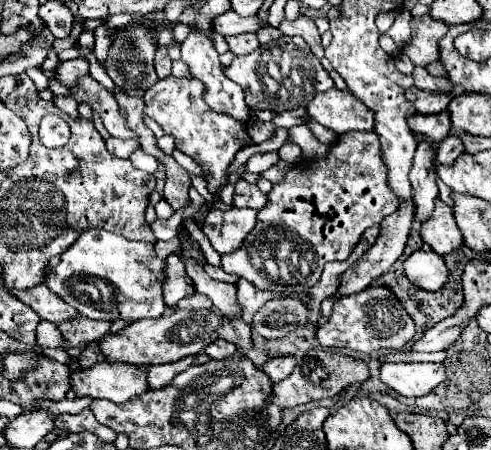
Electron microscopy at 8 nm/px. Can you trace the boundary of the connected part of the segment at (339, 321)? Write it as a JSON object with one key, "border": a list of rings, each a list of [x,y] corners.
{"border":[[[375,283],[361,293],[343,297],[333,305],[333,313],[325,325],[317,331],[317,341],[323,347],[351,349],[359,353],[373,353],[379,349],[403,349],[415,335],[415,323],[403,309],[401,301],[387,285]]]}

